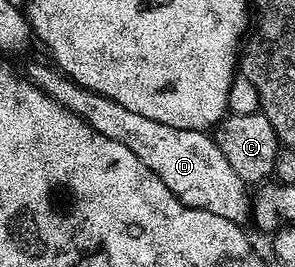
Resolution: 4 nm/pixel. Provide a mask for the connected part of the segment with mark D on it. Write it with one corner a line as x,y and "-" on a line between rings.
48,63
30,66
26,76
33,85
50,95
50,99
94,127
94,131
106,135
106,139
114,139
130,147
130,151
134,151
134,155
138,155
138,159
142,159
142,163
146,163
146,167
150,167
150,171
154,171
154,175
158,175
158,179
162,179
162,183
166,183
166,187
170,187
170,191
185,205
194,205
202,211
211,211
214,215
222,215
222,219
237,223
249,220
249,186
235,173
234,167
226,163
226,155
222,155
215,140
207,132
166,127
166,123
146,119
146,115
138,115
134,111
126,111
122,103
105,97
103,93
83,89
72,78
65,77
59,69

